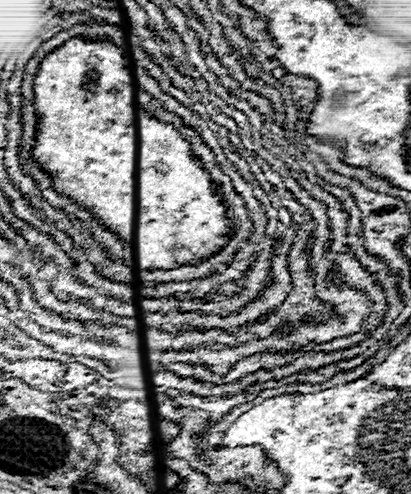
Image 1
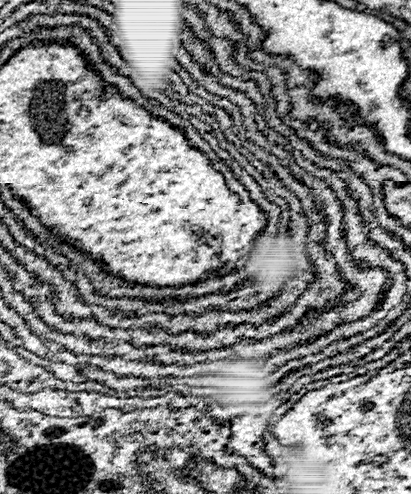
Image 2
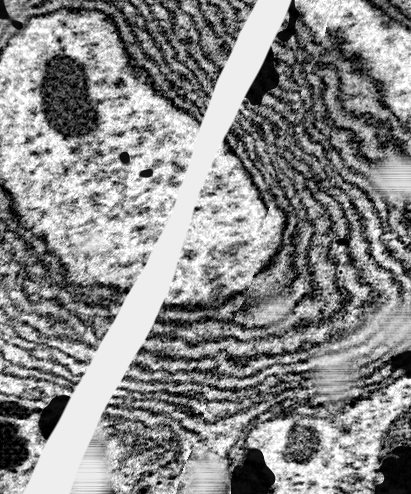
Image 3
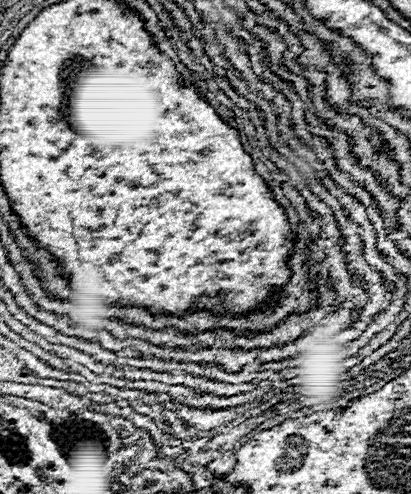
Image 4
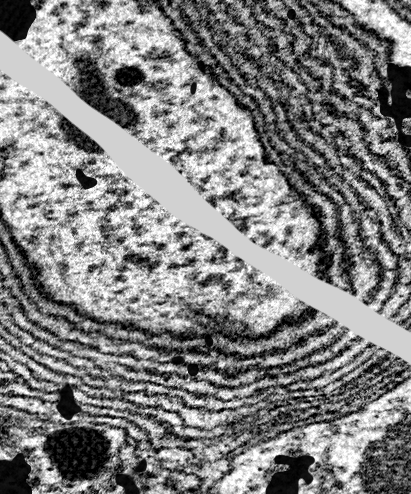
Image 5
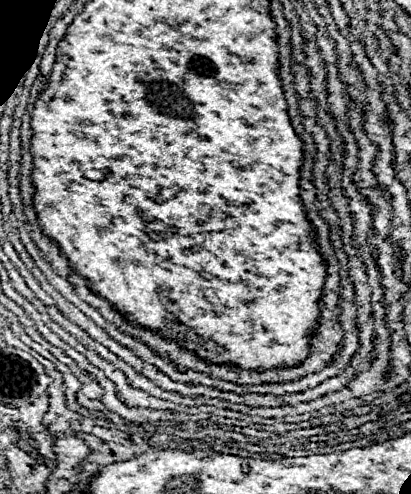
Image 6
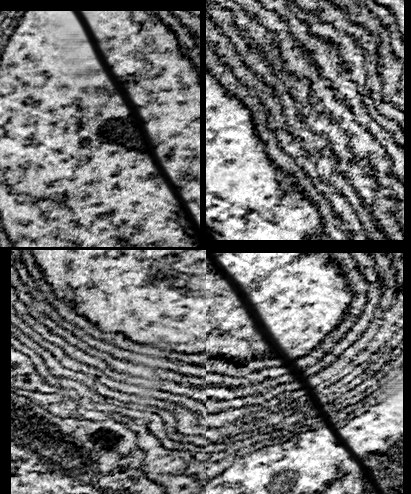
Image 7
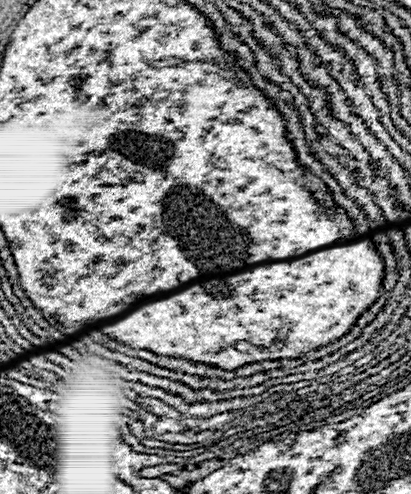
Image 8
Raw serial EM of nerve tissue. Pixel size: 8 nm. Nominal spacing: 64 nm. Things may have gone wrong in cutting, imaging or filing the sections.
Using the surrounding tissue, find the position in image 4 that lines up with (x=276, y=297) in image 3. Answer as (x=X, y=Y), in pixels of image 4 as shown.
(x=266, y=301)

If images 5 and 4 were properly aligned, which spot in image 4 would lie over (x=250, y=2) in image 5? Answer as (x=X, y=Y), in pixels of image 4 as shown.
(x=242, y=13)

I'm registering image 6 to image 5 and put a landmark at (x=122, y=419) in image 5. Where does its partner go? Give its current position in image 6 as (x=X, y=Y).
(x=61, y=365)

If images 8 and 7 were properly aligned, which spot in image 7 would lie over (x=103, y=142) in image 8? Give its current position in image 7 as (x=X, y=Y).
(x=106, y=137)

